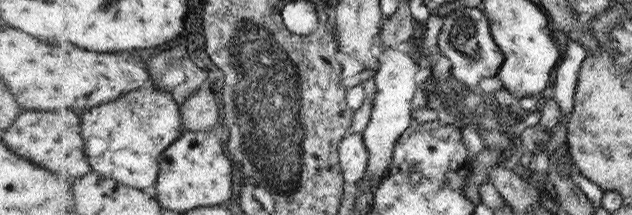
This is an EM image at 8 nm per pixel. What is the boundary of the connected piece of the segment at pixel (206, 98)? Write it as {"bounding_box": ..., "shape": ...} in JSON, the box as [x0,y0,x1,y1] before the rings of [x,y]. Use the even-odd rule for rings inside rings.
{"bounding_box":[181,85,222,132],"shape":[[[206,85],[200,88],[181,106],[185,116],[185,128],[190,131],[213,132],[222,119],[218,97],[212,93],[212,87]]]}

